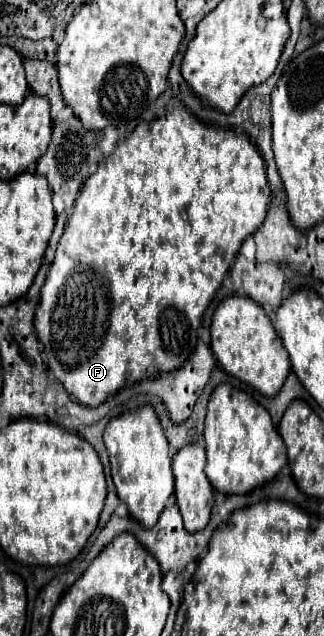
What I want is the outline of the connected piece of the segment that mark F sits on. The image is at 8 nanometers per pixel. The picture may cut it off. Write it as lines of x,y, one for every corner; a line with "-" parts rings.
181,104
173,106
163,118
153,120
149,132
147,122
141,122
129,138
119,142
113,154
99,164
97,172
91,174
81,188
73,214
67,220
63,238
59,240
55,260
41,288
41,306
39,312
35,314
35,330
43,344
45,364
53,374
53,378
63,384
67,394
77,398
77,402
81,402
83,406
99,406
125,384
133,384
143,378
155,378
159,374
165,374
167,370
183,366
191,350
195,350
197,330
205,308
209,306
211,298
221,286
235,254
239,252
241,242
263,224
267,204
269,204
269,186
267,186
265,162
259,148
247,138
247,134
237,134
229,128
203,124

